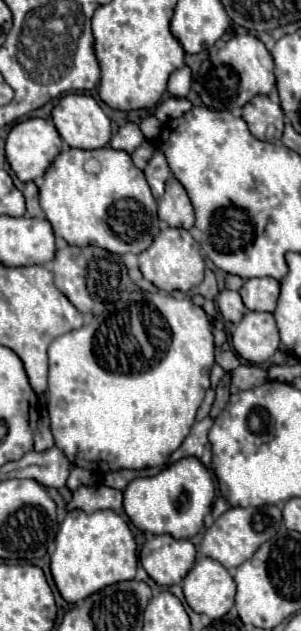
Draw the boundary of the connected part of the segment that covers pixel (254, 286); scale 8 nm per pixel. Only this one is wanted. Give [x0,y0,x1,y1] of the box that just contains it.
[239,278,279,312]

